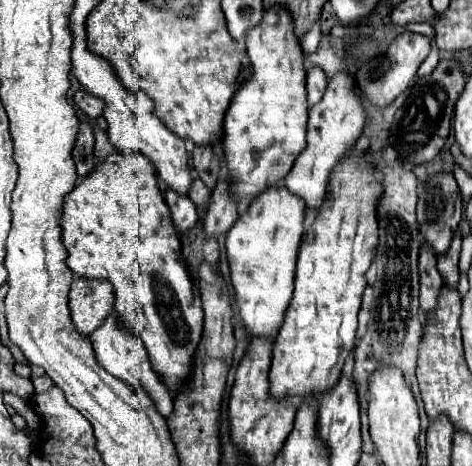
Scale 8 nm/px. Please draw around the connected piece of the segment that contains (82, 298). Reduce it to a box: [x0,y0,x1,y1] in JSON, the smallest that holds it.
[70,278,114,334]

